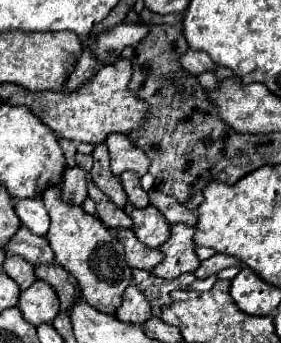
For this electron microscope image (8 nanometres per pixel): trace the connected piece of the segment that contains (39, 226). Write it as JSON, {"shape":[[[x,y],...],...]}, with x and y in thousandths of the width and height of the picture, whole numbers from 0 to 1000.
{"shape":[[[149,580],[57,586],[57,627],[71,633],[78,656],[93,656],[121,685],[157,691],[178,668],[178,633]]]}

